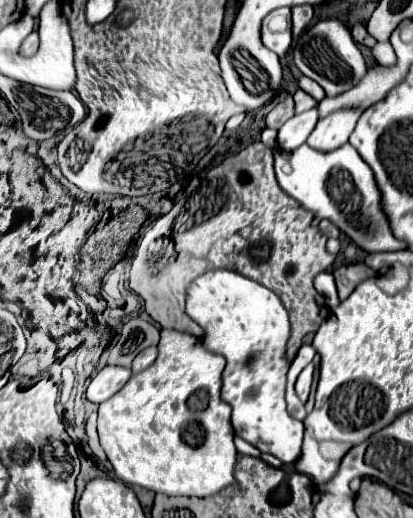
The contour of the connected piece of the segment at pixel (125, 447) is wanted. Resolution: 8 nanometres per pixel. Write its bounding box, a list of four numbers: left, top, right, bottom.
[99,329,237,497]

